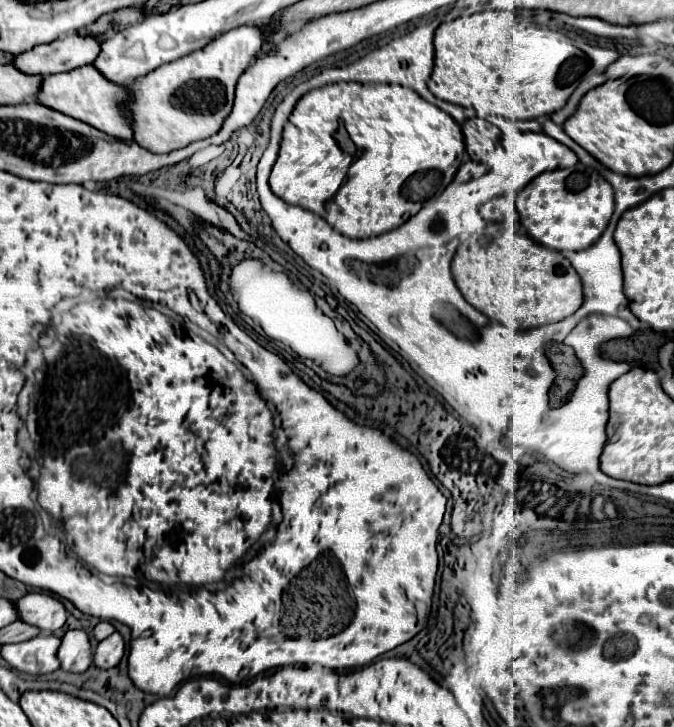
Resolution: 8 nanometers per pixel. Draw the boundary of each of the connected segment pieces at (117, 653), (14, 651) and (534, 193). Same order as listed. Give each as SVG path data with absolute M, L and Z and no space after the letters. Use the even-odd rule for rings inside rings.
M115 632L109 638L105 638L103 642L99 642L99 646L95 650L95 666L101 670L115 668L121 662L123 654L125 654L125 642L123 642L121 634Z
M41 634L25 642L5 644L1 656L17 670L27 674L49 674L59 670L57 648L61 646L61 638L53 634Z
M587 166L557 168L533 178L517 196L517 212L527 232L551 250L585 250L597 242L613 214L611 184Z

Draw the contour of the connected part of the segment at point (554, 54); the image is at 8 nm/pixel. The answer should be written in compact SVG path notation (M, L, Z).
M489 10L471 16L459 16L451 22L443 22L435 32L435 66L429 78L429 90L433 96L463 106L473 108L479 116L503 116L509 120L533 120L539 116L549 116L561 110L567 98L573 94L587 70L587 60L583 52L573 46L567 36L551 32L541 26L521 26L513 12Z

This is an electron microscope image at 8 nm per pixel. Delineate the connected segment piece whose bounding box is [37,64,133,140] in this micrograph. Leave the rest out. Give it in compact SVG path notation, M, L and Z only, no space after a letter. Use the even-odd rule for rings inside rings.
M91 64L89 66L81 66L69 72L61 72L61 74L53 74L53 76L45 76L41 80L41 88L37 92L37 102L43 106L49 106L65 116L73 116L81 122L91 124L93 128L107 132L109 136L121 138L121 140L131 140L133 132L129 128L129 120L125 120L127 112L127 100L131 100L129 96L125 96L125 88L121 88L119 84L111 84L109 80L105 80Z

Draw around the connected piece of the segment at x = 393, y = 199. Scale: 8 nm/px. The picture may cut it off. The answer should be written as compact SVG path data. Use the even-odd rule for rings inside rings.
M337 82L337 84L327 84L323 88L311 90L307 92L297 106L293 108L285 130L283 130L283 140L281 140L281 150L279 150L279 158L271 170L271 178L269 178L269 186L271 190L285 202L301 206L305 210L315 212L317 216L325 218L337 232L341 232L347 238L369 238L369 236L377 236L383 232L389 232L393 226L401 226L405 224L413 214L417 214L423 206L425 206L425 198L441 188L447 188L447 184L453 180L455 172L461 166L461 158L465 154L465 144L463 144L463 134L459 124L449 118L449 114L441 112L437 106L429 104L427 100L423 100L421 96L417 96L417 92L413 92L411 88L405 86L391 86L391 84L359 84L359 82ZM339 126L343 126L349 134L349 138L355 144L355 154L345 152L339 142L335 140L335 132L339 130Z

